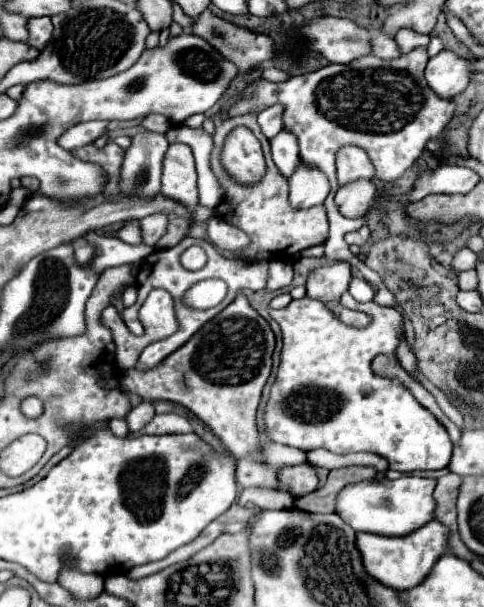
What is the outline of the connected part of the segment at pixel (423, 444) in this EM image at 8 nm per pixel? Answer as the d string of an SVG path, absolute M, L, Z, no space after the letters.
M346 292L346 308L362 310L372 316L372 324L366 328L350 328L342 324L322 302L312 298L292 300L282 310L270 310L272 318L282 330L282 354L276 382L272 384L270 398L264 412L266 434L274 442L282 442L304 452L314 448L326 448L334 454L350 452L374 452L388 458L392 470L440 470L446 468L452 456L452 442L446 428L412 396L412 392L394 378L378 376L372 370L372 360L378 354L396 356L404 334L404 316L396 308L378 306L376 302L360 304Z

